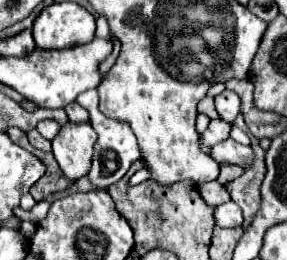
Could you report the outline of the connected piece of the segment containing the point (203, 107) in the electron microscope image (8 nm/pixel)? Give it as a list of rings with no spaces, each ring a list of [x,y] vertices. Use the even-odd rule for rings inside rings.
[[[206,96],[206,98],[198,104],[198,112],[206,114],[208,118],[220,118],[218,112],[216,112],[216,108],[214,108],[214,98],[212,98],[212,96]]]

